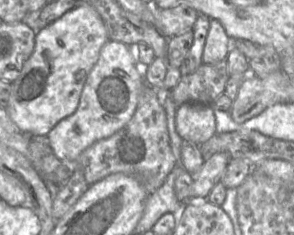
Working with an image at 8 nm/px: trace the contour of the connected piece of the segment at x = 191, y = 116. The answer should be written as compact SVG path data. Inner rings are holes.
M182 104L177 109L175 123L182 139L196 146L200 146L217 133L212 105Z

